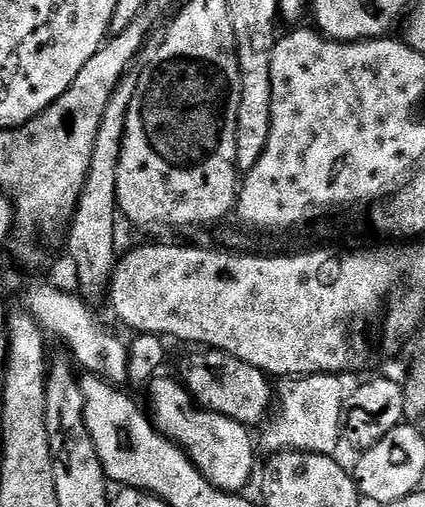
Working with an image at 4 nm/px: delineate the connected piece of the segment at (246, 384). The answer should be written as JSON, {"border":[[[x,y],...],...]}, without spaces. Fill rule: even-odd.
{"border":[[[206,348],[194,353],[197,354],[185,365],[183,384],[197,405],[212,413],[226,416],[227,419],[237,420],[241,425],[264,426],[270,416],[269,408],[272,405],[274,408],[275,405],[275,387],[273,391],[274,382],[269,374],[259,371],[259,367],[251,367],[251,363],[243,363],[243,359],[235,359],[235,355],[218,349]]]}

